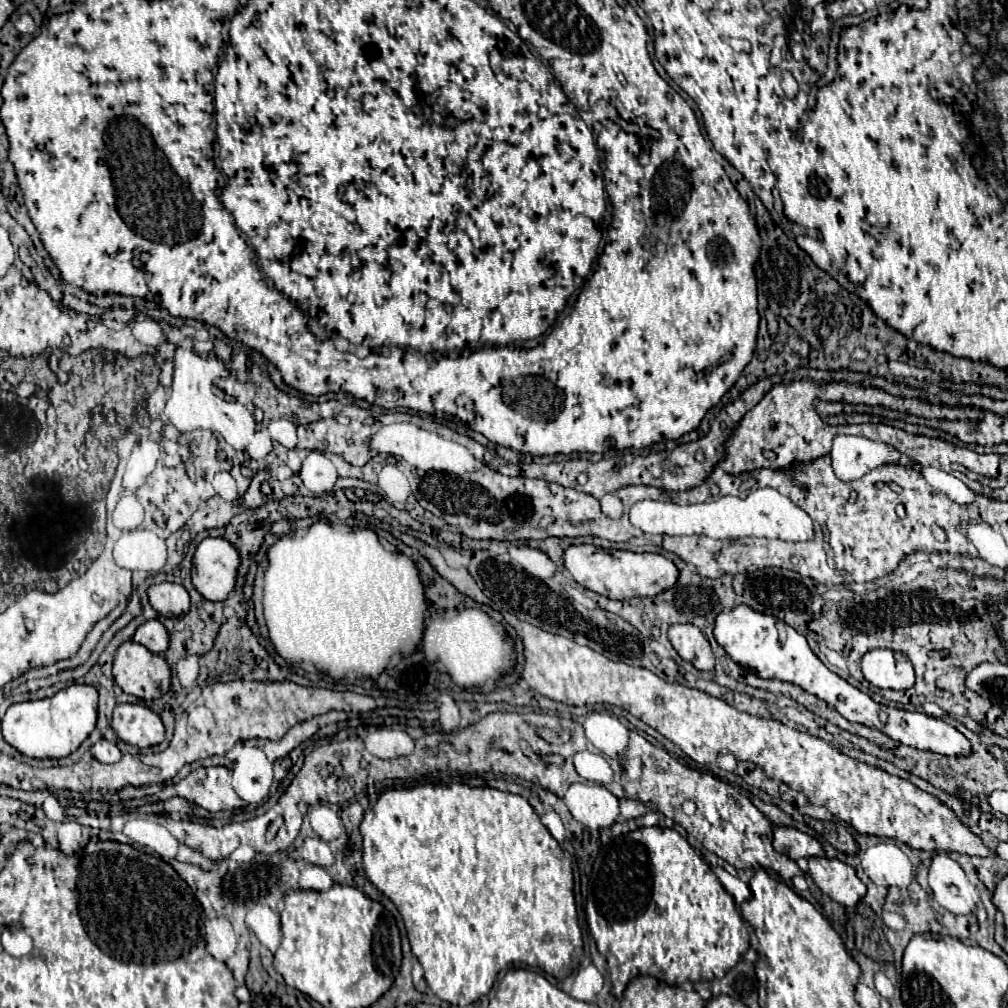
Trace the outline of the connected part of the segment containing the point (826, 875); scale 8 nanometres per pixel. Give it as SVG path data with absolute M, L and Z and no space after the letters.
M810 857L808 865L812 881L836 903L854 907L866 895L866 885L858 879L852 865L828 857Z

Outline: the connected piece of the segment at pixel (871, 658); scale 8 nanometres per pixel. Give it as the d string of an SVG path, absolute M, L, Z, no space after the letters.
M892 649L868 651L862 659L862 673L880 689L910 689L914 685L914 667L910 659L896 657L896 663L892 663Z

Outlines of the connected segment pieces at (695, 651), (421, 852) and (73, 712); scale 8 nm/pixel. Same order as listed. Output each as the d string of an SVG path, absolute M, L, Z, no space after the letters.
M672 625L668 629L668 639L672 647L684 661L690 661L696 669L712 671L714 669L714 653L700 629L696 625Z
M464 783L424 784L414 789L390 789L384 791L376 805L364 813L360 823L360 833L364 839L364 873L374 883L378 891L382 891L392 903L398 907L408 939L412 945L412 953L424 967L424 979L428 987L438 995L442 1001L450 1003L452 1007L466 1007L468 1003L476 1001L482 995L488 995L492 989L496 975L512 965L524 963L534 969L542 969L544 973L554 975L556 979L566 979L582 959L582 933L576 919L576 903L574 903L574 879L572 879L572 861L564 855L558 841L550 835L550 831L540 823L540 817L532 809L532 805L514 793L498 791L492 787L471 787Z
M74 683L60 689L56 695L36 701L14 703L2 717L4 739L16 747L22 755L34 759L60 759L74 753L80 743L96 727L98 715L98 691L86 683Z

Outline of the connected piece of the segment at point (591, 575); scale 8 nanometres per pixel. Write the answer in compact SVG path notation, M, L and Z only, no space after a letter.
M570 545L564 553L564 565L570 575L586 589L610 597L610 599L632 599L632 597L654 597L678 581L680 571L676 565L658 553L634 553L634 551L604 551L594 545Z

